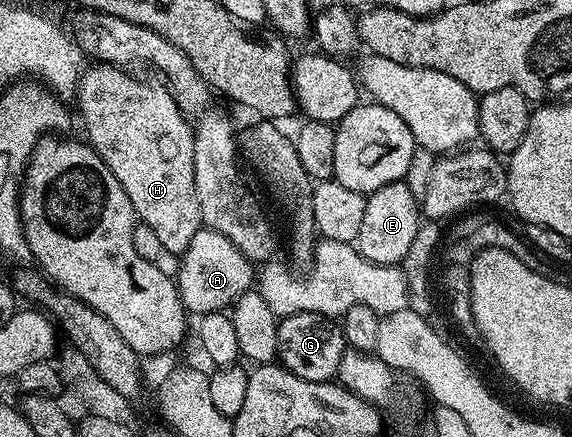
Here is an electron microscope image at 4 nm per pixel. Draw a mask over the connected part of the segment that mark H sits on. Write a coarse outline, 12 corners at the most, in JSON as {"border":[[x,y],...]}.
{"border":[[95,63],[86,140],[164,254],[201,227],[192,122],[166,88]]}

